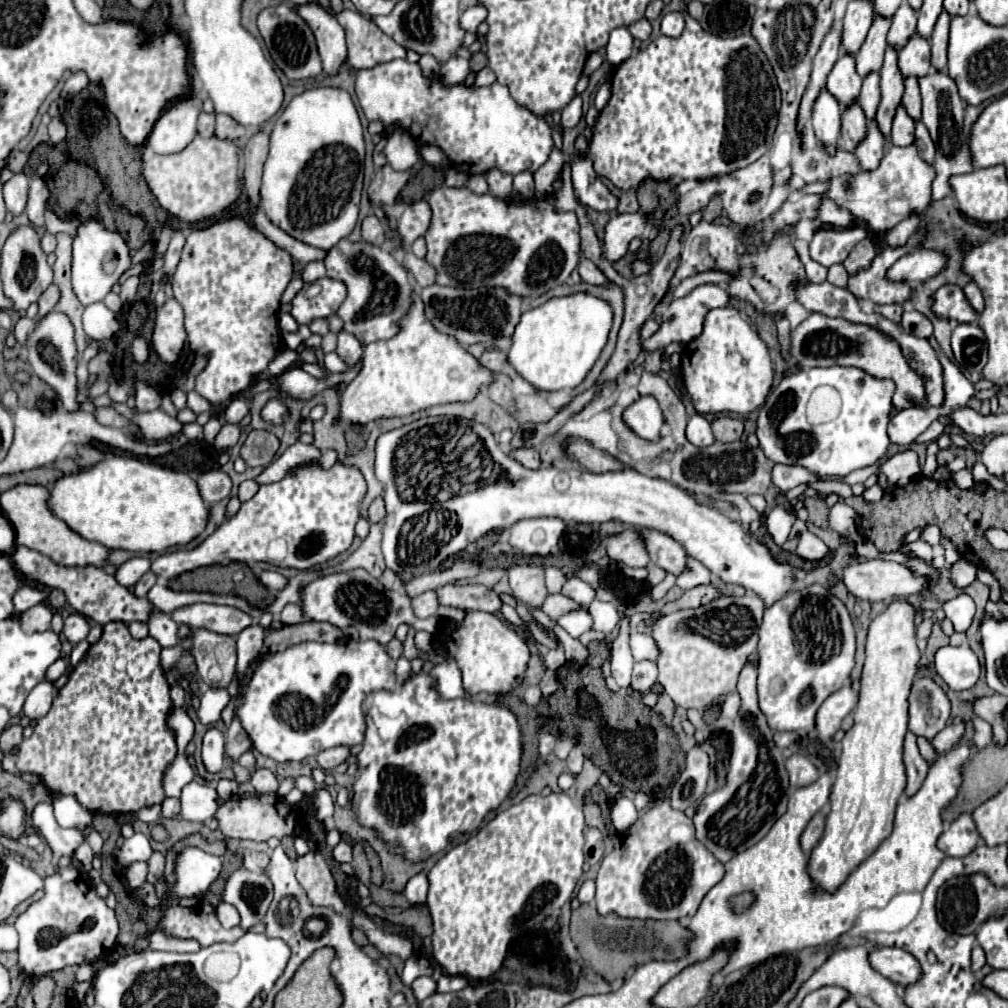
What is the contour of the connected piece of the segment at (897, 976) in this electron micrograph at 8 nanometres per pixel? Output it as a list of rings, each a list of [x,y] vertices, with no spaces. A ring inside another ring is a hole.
[[[880,948],[870,954],[870,964],[874,970],[878,970],[884,978],[892,980],[898,986],[910,986],[916,984],[922,978],[922,966],[918,960],[902,950],[902,948]]]

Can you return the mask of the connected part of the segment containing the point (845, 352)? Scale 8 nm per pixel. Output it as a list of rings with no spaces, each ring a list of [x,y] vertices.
[[[812,312],[802,324],[798,324],[792,330],[790,342],[792,342],[792,354],[802,368],[812,368],[812,366],[860,368],[874,378],[888,378],[894,382],[896,386],[894,396],[892,396],[894,410],[904,410],[912,406],[920,406],[920,408],[928,406],[924,378],[908,364],[898,342],[886,336],[884,332],[880,332],[878,328],[870,328],[866,324],[854,324],[842,318],[828,318],[828,316]]]

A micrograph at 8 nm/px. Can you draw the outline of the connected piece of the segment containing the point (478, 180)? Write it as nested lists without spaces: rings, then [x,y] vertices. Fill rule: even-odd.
[[[482,174],[470,176],[466,186],[468,186],[472,192],[478,192],[478,194],[488,194],[488,192],[490,192],[490,190],[488,190],[488,182],[486,182],[486,178],[484,178]]]

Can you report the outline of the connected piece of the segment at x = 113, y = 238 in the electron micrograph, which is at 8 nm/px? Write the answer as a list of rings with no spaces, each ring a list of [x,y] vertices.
[[[96,218],[78,222],[76,236],[72,240],[72,290],[84,306],[102,302],[104,296],[112,290],[112,286],[130,266],[132,266],[132,254],[120,232],[108,230]]]

